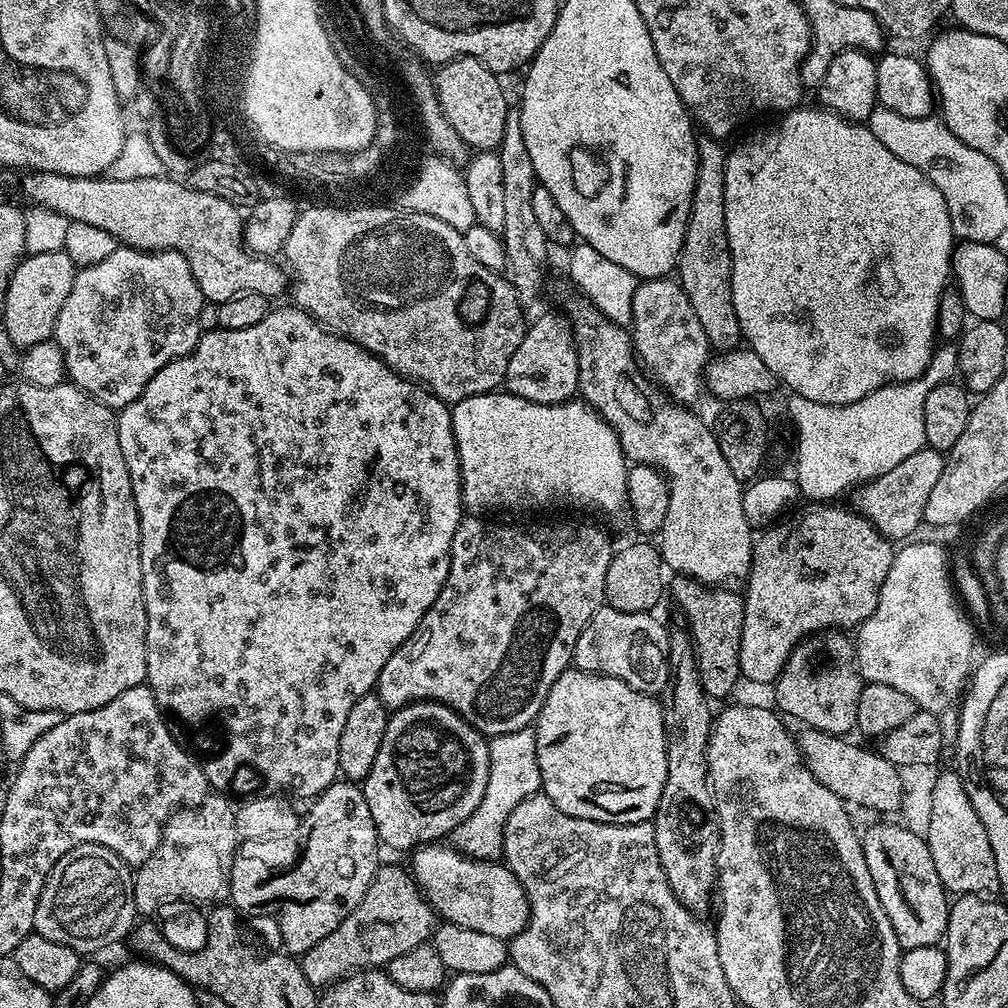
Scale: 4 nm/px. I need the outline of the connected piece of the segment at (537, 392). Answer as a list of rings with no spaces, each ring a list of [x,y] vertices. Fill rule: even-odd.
[[[546,312],[527,325],[518,350],[514,350],[514,358],[510,358],[510,366],[506,366],[503,387],[530,402],[564,404],[577,395],[580,387],[576,339],[572,337],[567,315]]]

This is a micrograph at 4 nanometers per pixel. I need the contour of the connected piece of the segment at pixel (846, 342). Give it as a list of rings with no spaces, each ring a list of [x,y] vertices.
[[[797,106],[791,112],[783,113],[779,117],[780,125],[773,132],[766,133],[761,140],[752,140],[749,144],[740,144],[736,149],[731,149],[728,152],[728,161],[726,162],[726,234],[728,235],[728,245],[732,255],[734,314],[738,314],[740,335],[746,341],[747,347],[756,352],[758,358],[762,358],[762,362],[766,362],[766,366],[770,366],[770,370],[776,375],[777,381],[783,387],[785,384],[789,388],[787,390],[789,393],[802,398],[810,398],[810,402],[849,404],[850,402],[858,402],[858,398],[866,398],[866,394],[870,394],[887,384],[901,384],[907,380],[918,378],[924,373],[928,363],[932,361],[932,353],[934,351],[932,340],[935,341],[937,339],[938,302],[942,298],[944,289],[949,287],[950,277],[952,276],[954,237],[952,235],[952,223],[950,222],[950,209],[948,209],[946,198],[942,198],[942,190],[938,190],[938,186],[934,186],[934,182],[930,182],[930,178],[926,178],[926,174],[922,174],[922,170],[914,170],[914,166],[910,166],[910,162],[902,162],[902,158],[897,158],[894,154],[890,154],[890,150],[886,150],[886,146],[882,146],[882,142],[878,142],[878,138],[874,138],[874,134],[870,134],[870,130],[863,123],[845,120],[837,112],[830,112],[823,106],[815,106],[816,108],[804,107]]]

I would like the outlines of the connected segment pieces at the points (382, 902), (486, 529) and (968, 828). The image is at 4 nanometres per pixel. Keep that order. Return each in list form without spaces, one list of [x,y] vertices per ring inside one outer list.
[[[387,864],[377,868],[366,894],[362,894],[362,902],[354,906],[350,915],[337,928],[330,930],[330,934],[326,934],[322,942],[314,942],[314,946],[310,946],[310,950],[306,950],[299,957],[298,963],[302,974],[306,974],[306,982],[310,982],[313,988],[323,990],[337,980],[343,980],[344,977],[361,970],[383,969],[394,958],[398,958],[398,954],[406,954],[406,950],[414,950],[414,946],[431,941],[438,923],[436,909],[420,891],[407,867],[399,868],[396,864]]]
[[[468,514],[461,520],[458,530],[454,530],[450,570],[446,574],[444,588],[438,598],[434,598],[434,606],[430,606],[430,610],[426,610],[426,614],[418,622],[414,634],[410,634],[404,645],[390,654],[390,662],[382,666],[382,674],[374,692],[390,710],[405,708],[407,704],[415,704],[417,700],[437,700],[439,704],[455,710],[483,736],[491,738],[529,727],[542,710],[546,694],[550,694],[550,686],[554,686],[554,682],[558,682],[561,674],[572,664],[578,634],[582,634],[590,618],[605,603],[606,570],[610,570],[614,544],[608,541],[608,536],[602,529],[595,528],[592,524],[532,524],[529,528],[523,528],[520,524],[491,524],[488,520],[491,519]]]
[[[941,771],[934,782],[931,795],[930,830],[927,837],[930,858],[934,858],[934,866],[938,870],[938,878],[942,878],[945,889],[952,894],[992,894],[997,891],[1000,879],[998,866],[994,862],[994,850],[990,850],[990,838],[986,838],[986,826],[982,826],[982,818],[978,818],[978,810],[974,810],[974,802],[966,794],[966,786],[962,782],[959,771]]]

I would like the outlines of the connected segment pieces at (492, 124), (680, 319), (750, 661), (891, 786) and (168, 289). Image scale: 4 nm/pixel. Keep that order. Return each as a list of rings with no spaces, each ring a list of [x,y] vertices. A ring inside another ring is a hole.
[[[458,56],[448,64],[439,65],[437,72],[440,73],[434,76],[436,97],[450,126],[458,130],[458,138],[472,150],[490,152],[499,149],[510,111],[504,88],[500,85],[501,77],[472,56]]]
[[[661,278],[637,283],[630,335],[632,347],[647,375],[671,399],[685,406],[695,405],[700,391],[703,393],[706,388],[704,370],[710,359],[710,345],[706,330],[702,330],[702,322],[698,322],[698,314],[694,314],[694,306],[690,306],[690,298],[686,298],[679,282]]]
[[[816,502],[811,505],[809,512],[804,512],[801,516],[796,516],[793,520],[789,518],[781,519],[779,522],[763,529],[755,537],[752,545],[752,565],[746,577],[746,585],[748,589],[743,589],[744,598],[744,617],[742,618],[742,638],[740,639],[740,674],[746,681],[753,680],[756,684],[775,685],[780,671],[786,666],[786,662],[790,658],[790,654],[796,649],[797,644],[801,640],[817,633],[827,632],[829,630],[852,630],[864,623],[866,618],[870,618],[870,614],[874,614],[874,610],[878,606],[878,594],[882,582],[886,582],[886,578],[890,574],[890,566],[894,555],[893,541],[883,536],[875,526],[869,522],[866,517],[860,515],[859,512],[851,507],[839,508],[836,502]]]
[[[801,727],[798,732],[800,756],[804,765],[826,786],[834,790],[849,806],[857,804],[860,808],[869,808],[872,812],[899,813],[903,806],[904,792],[899,768],[890,763],[879,751],[863,748],[860,744],[851,744],[844,736],[832,736],[829,732],[819,732],[817,728]]]
[[[118,246],[110,258],[79,269],[56,319],[54,339],[64,355],[67,379],[113,410],[125,408],[146,390],[150,378],[172,360],[196,349],[200,341],[200,311],[206,301],[186,258],[177,252],[139,252]]]

